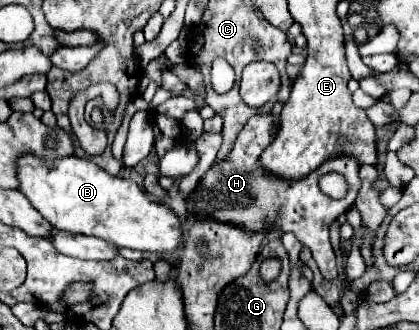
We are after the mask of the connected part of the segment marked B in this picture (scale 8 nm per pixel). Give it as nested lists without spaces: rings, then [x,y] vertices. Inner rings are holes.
[[[23,155],[19,159],[17,171],[19,171],[19,191],[25,193],[27,199],[31,201],[31,205],[59,231],[93,235],[93,237],[101,237],[117,247],[159,253],[163,257],[167,257],[169,253],[177,251],[177,247],[183,245],[183,227],[181,227],[181,219],[175,211],[171,211],[159,199],[145,193],[135,181],[113,177],[113,175],[105,173],[93,161],[79,159],[79,157],[43,161],[35,155]]]

